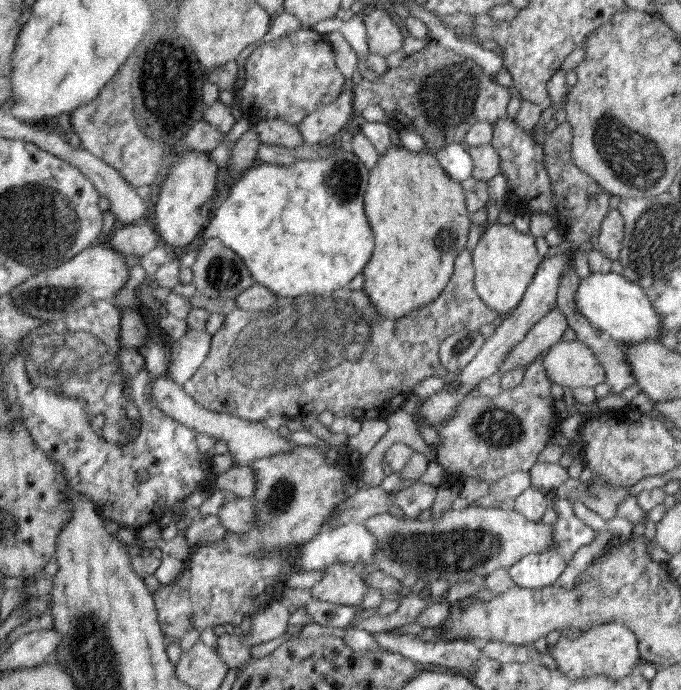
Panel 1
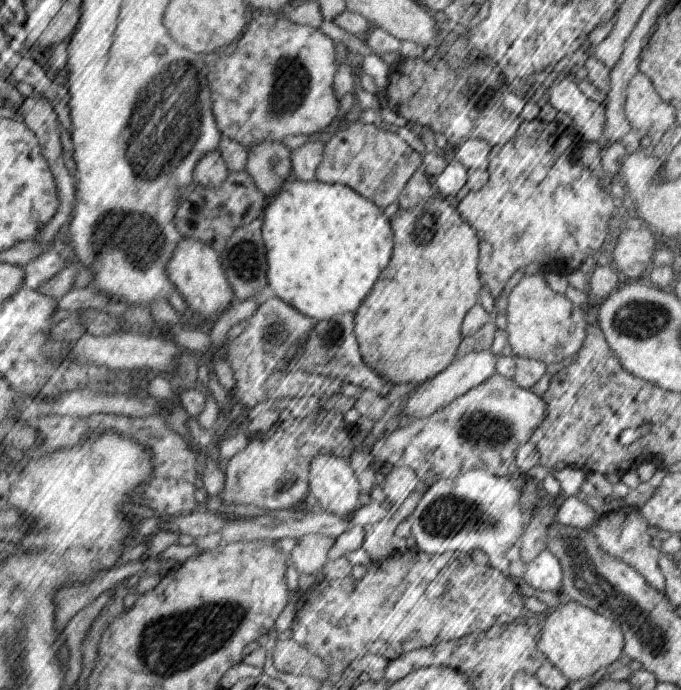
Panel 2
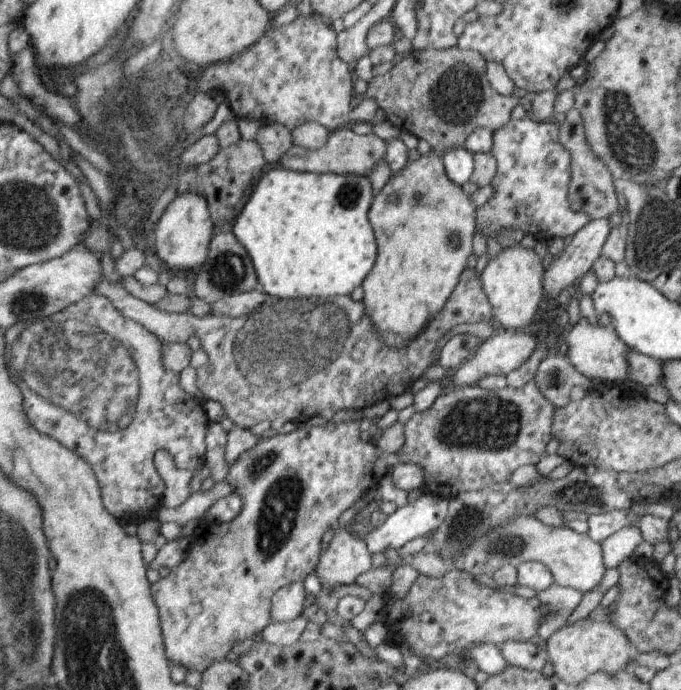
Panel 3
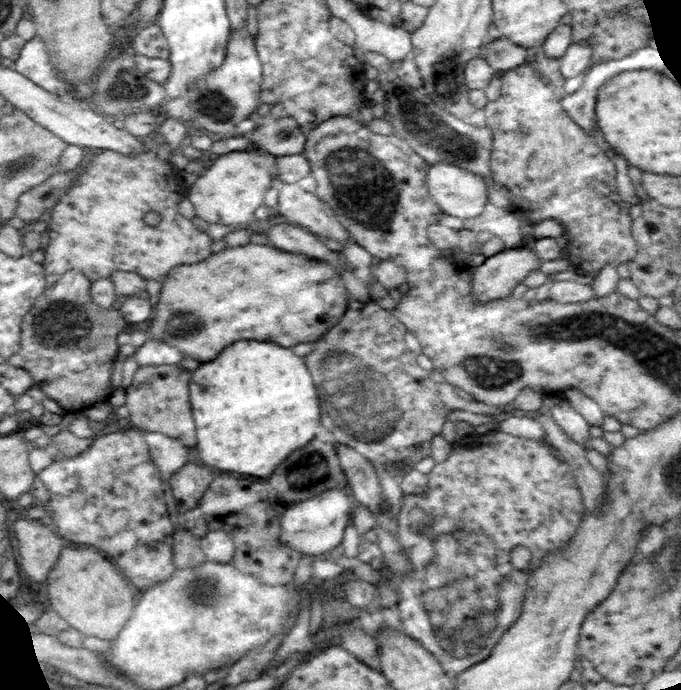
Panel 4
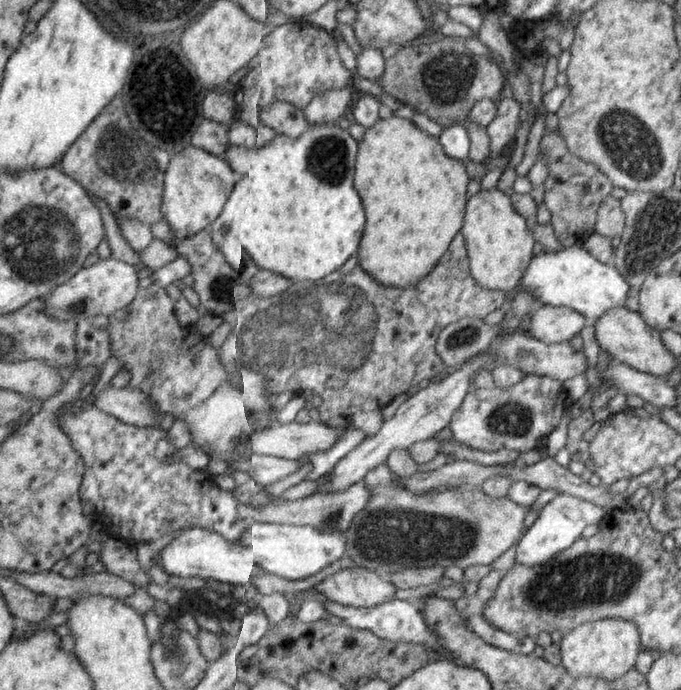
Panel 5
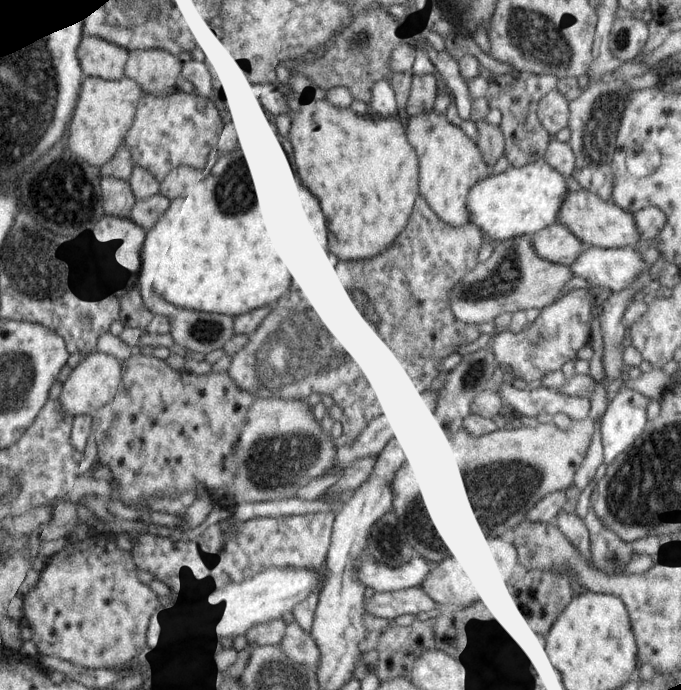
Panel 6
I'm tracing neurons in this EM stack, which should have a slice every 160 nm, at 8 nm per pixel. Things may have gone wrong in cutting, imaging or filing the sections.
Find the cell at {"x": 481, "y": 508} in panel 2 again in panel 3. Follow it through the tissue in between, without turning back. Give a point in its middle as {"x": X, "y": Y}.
{"x": 427, "y": 515}

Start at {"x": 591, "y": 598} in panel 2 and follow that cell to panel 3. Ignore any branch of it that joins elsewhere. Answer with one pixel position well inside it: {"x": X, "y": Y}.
{"x": 576, "y": 562}

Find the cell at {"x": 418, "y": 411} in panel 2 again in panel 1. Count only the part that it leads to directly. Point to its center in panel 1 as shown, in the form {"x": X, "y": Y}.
{"x": 547, "y": 332}

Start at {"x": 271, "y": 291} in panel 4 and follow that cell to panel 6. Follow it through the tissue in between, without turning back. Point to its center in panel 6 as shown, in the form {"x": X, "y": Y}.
{"x": 364, "y": 174}

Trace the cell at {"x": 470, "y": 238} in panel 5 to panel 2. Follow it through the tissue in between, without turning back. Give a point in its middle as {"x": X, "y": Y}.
{"x": 542, "y": 326}

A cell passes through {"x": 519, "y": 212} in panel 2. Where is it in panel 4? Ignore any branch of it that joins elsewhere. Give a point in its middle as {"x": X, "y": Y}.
{"x": 99, "y": 226}

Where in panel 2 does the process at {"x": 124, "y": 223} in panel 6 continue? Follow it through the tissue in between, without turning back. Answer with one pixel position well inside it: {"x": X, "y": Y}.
{"x": 197, "y": 272}

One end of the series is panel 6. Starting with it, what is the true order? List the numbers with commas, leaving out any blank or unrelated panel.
6, 5, 1, 3, 4, 2

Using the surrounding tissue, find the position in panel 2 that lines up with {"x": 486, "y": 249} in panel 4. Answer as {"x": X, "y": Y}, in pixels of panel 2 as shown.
{"x": 373, "y": 516}

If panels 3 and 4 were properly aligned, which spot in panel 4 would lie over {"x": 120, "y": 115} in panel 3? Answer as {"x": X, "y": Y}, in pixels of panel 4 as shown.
{"x": 213, "y": 637}

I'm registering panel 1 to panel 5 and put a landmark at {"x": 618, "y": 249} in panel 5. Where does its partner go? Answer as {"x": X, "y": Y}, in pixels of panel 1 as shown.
{"x": 617, "y": 261}

